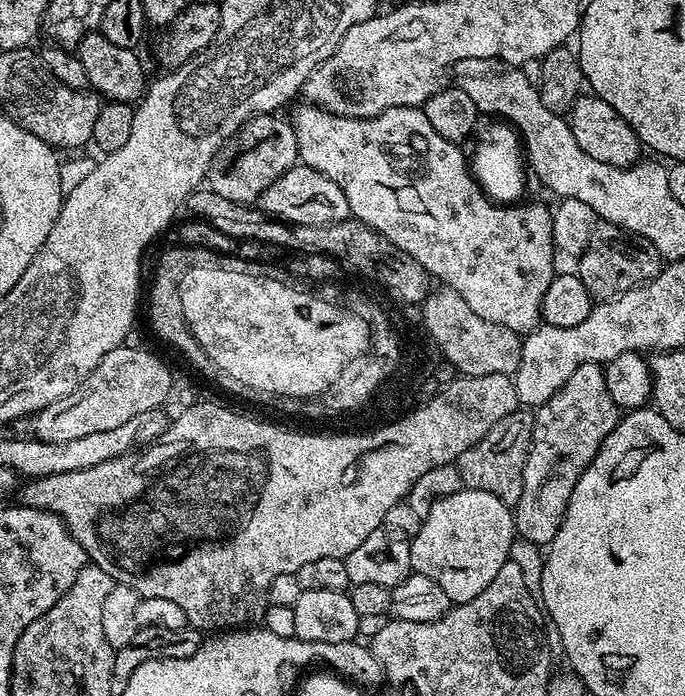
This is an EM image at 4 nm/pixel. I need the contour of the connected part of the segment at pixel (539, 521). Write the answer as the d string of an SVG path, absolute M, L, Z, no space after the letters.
M594 362L578 366L561 388L535 409L532 445L522 470L522 494L514 505L514 528L523 539L537 546L552 543L578 478L621 418L622 409L610 398L610 390L606 390L603 367Z

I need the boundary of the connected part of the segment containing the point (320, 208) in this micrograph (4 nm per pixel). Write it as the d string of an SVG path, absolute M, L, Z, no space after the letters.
M299 162L261 194L258 208L265 217L275 218L289 226L303 226L308 230L323 224L337 224L352 216L350 202L346 202L342 186L338 186L338 182L330 182L326 174Z

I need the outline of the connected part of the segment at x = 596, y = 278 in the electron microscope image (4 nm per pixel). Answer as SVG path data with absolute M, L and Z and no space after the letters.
M597 219L590 234L590 242L584 253L578 257L578 264L582 286L586 286L593 301L603 302L621 296L628 288L635 288L645 280L655 278L662 267L662 257L646 237L637 236L634 232L625 232L616 224Z

